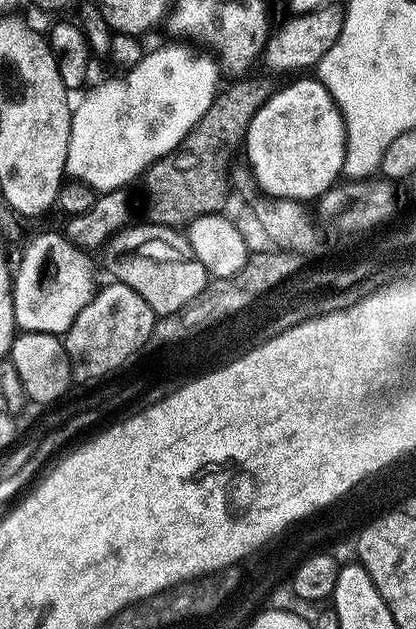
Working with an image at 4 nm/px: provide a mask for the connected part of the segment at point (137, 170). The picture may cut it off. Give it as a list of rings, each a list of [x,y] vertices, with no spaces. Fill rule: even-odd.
[[[173,46],[177,47],[161,47],[150,55],[149,52],[142,54],[135,66],[118,74],[121,75],[118,79],[109,79],[98,87],[90,86],[80,96],[81,104],[73,107],[71,137],[67,145],[65,174],[70,180],[86,183],[98,193],[119,191],[128,188],[132,179],[140,180],[153,163],[172,156],[181,147],[189,131],[207,113],[219,94],[219,67],[212,58],[196,59],[189,53],[188,46]]]

